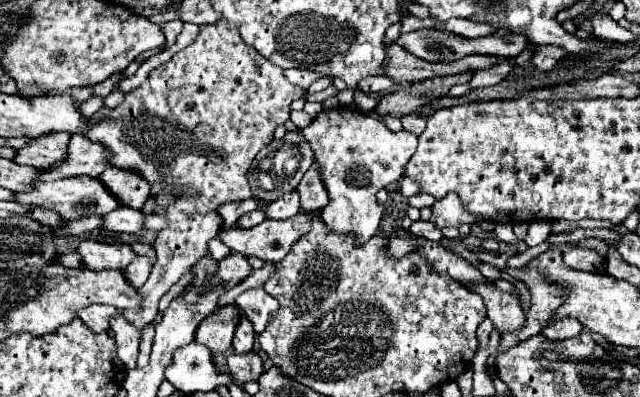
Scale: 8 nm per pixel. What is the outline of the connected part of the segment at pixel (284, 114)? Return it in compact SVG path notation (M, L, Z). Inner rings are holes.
M221 19L215 25L201 27L201 33L189 47L175 53L165 65L153 69L141 87L127 93L125 101L115 107L109 117L101 119L87 131L91 141L101 141L115 153L111 165L135 169L151 183L151 195L157 197L155 213L169 219L169 227L159 231L155 241L157 263L153 265L147 283L139 289L143 295L141 311L123 311L123 317L127 317L131 325L143 329L153 323L159 299L181 279L181 275L191 269L191 265L197 263L197 259L207 253L207 243L221 231L217 207L251 197L251 187L245 173L255 155L267 145L267 141L273 139L275 127L289 119L291 101L303 97L303 93L303 89L291 85L283 77L281 67L271 65L271 61L245 45L235 25Z

